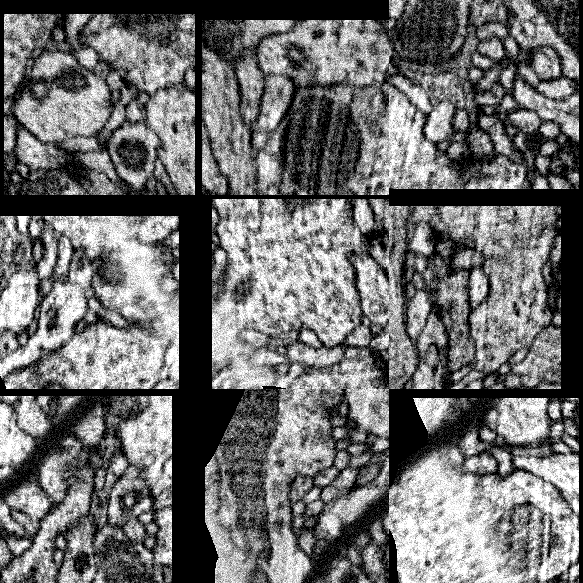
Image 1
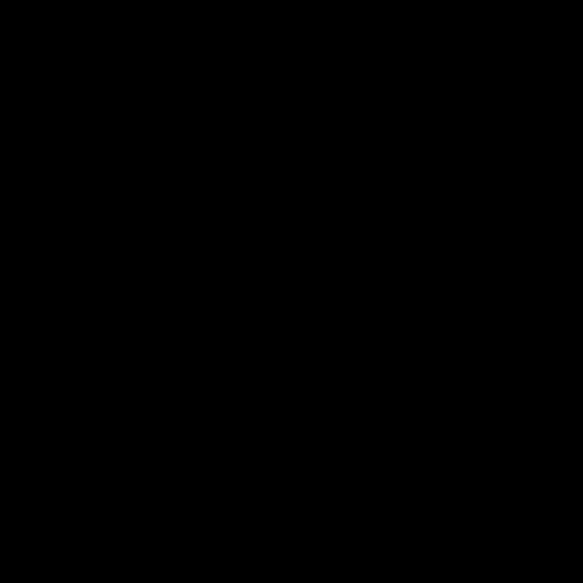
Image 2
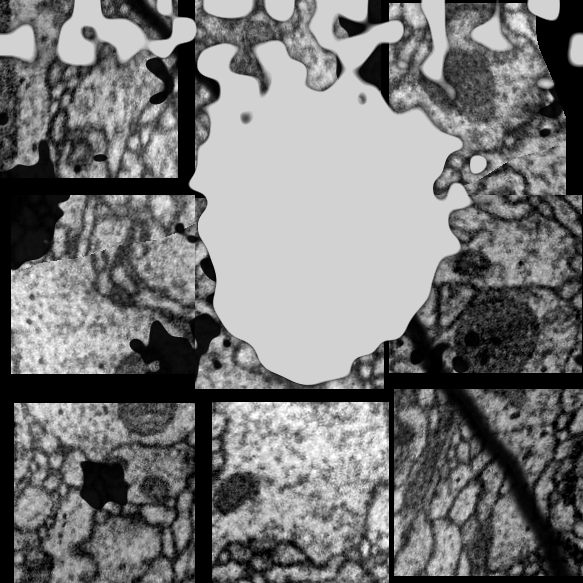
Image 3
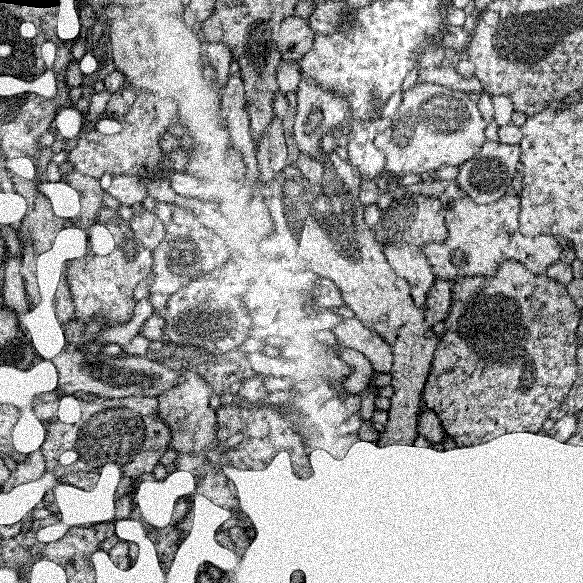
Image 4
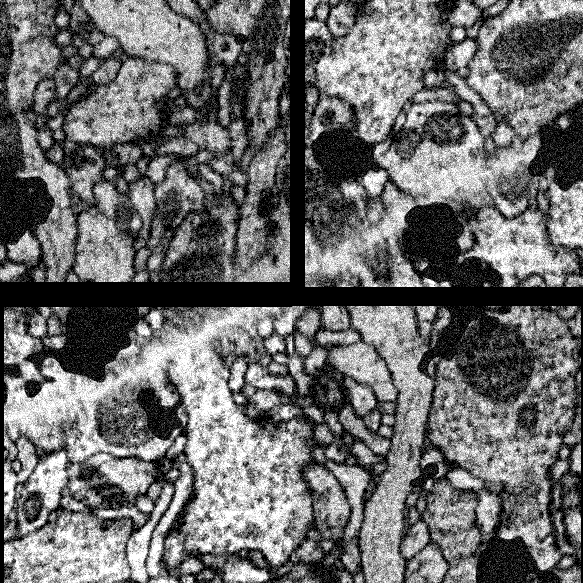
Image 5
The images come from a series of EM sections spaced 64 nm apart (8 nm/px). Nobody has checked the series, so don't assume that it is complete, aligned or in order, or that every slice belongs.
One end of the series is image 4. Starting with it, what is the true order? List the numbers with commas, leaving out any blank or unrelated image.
4, 5, 1, 3

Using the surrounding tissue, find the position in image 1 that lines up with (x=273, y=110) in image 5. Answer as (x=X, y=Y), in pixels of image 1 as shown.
(x=87, y=474)

